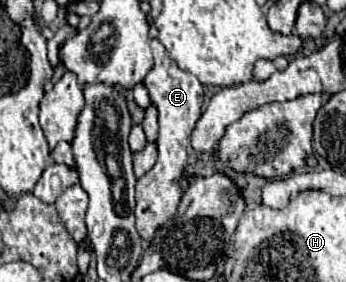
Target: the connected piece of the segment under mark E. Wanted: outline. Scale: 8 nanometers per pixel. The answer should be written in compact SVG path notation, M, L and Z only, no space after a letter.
M152 39L152 53L154 53L154 67L146 75L144 85L150 93L152 105L158 111L158 125L160 125L156 141L158 159L156 165L136 183L136 211L134 211L136 229L140 237L146 241L152 241L156 227L160 227L160 223L166 223L176 213L178 203L182 199L182 187L178 185L178 181L184 177L190 131L202 113L202 93L204 93L202 83L196 79L196 75L182 71L158 39Z

